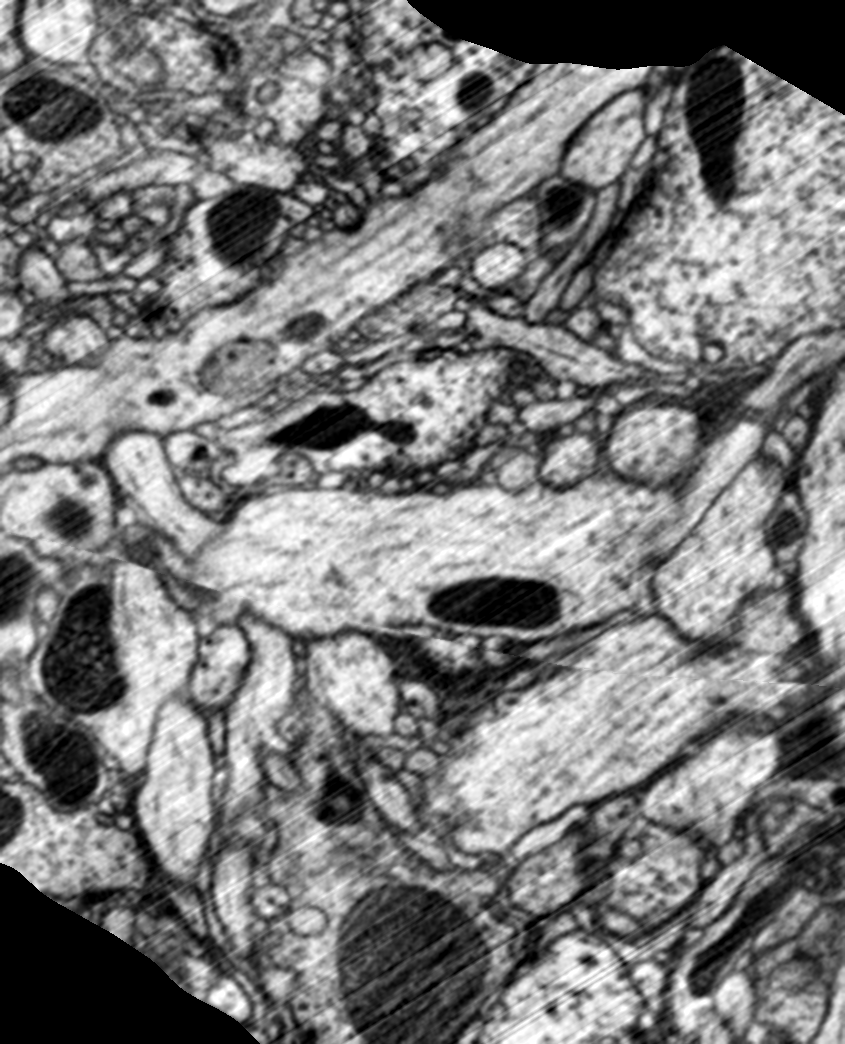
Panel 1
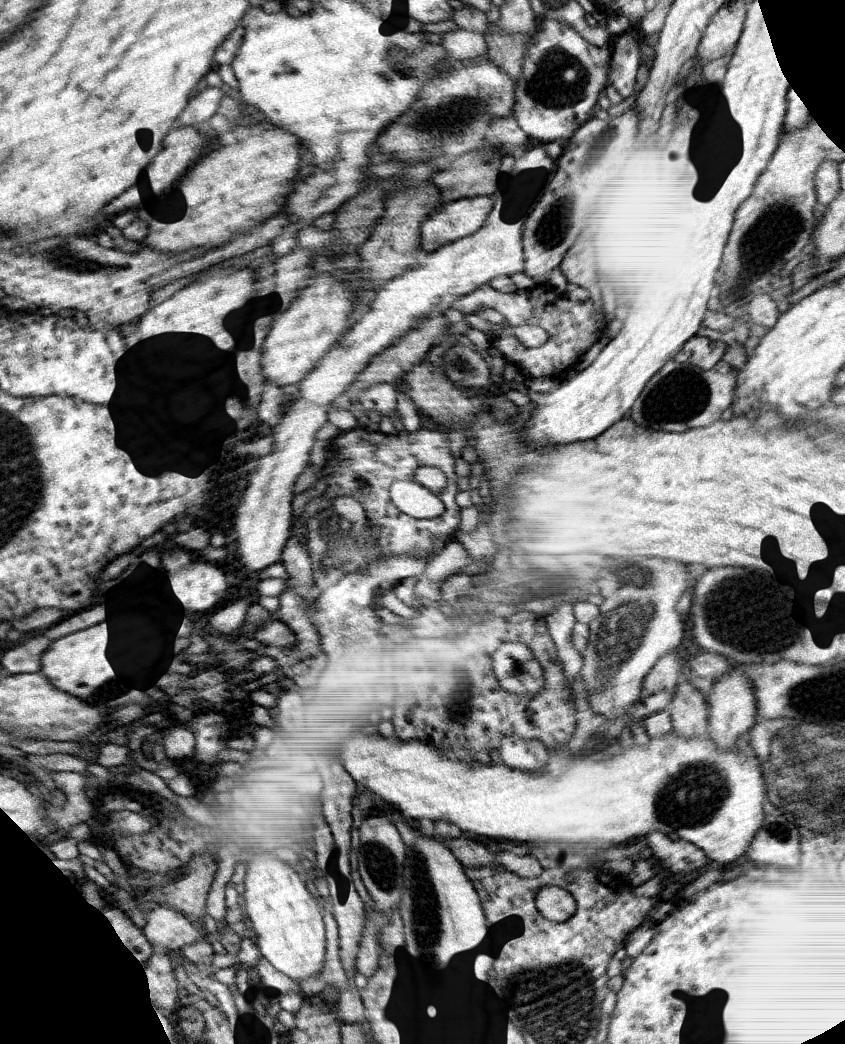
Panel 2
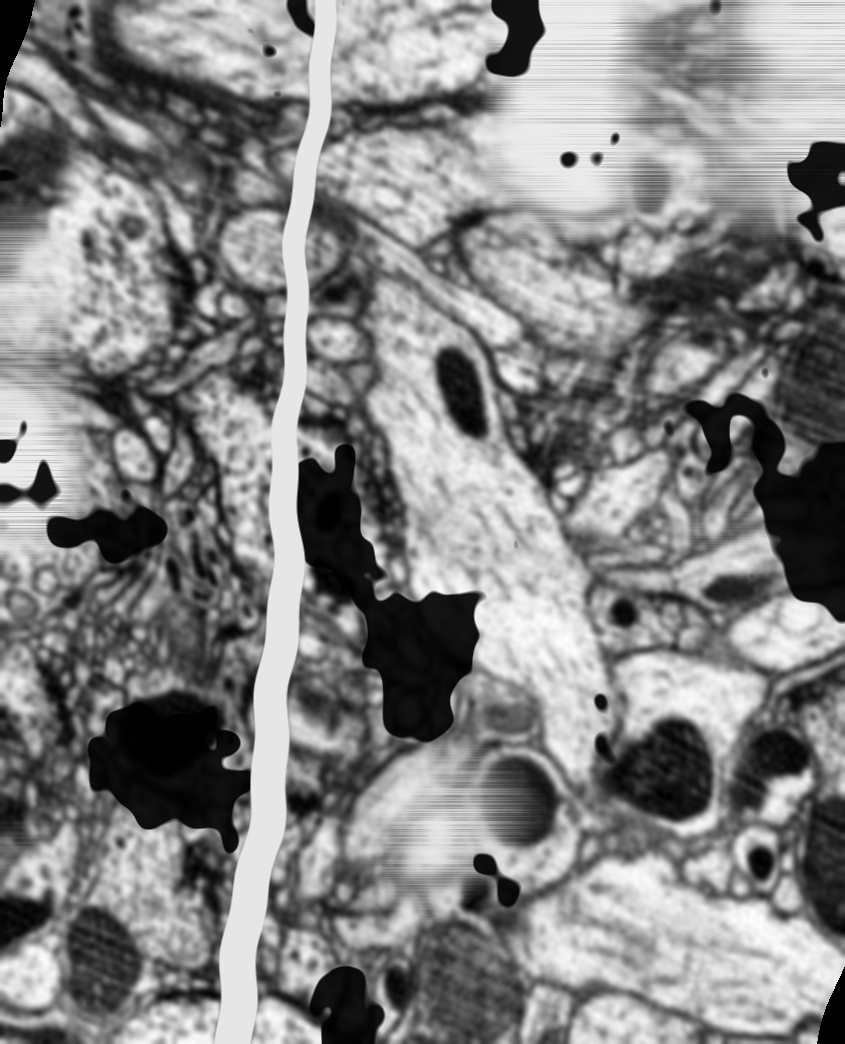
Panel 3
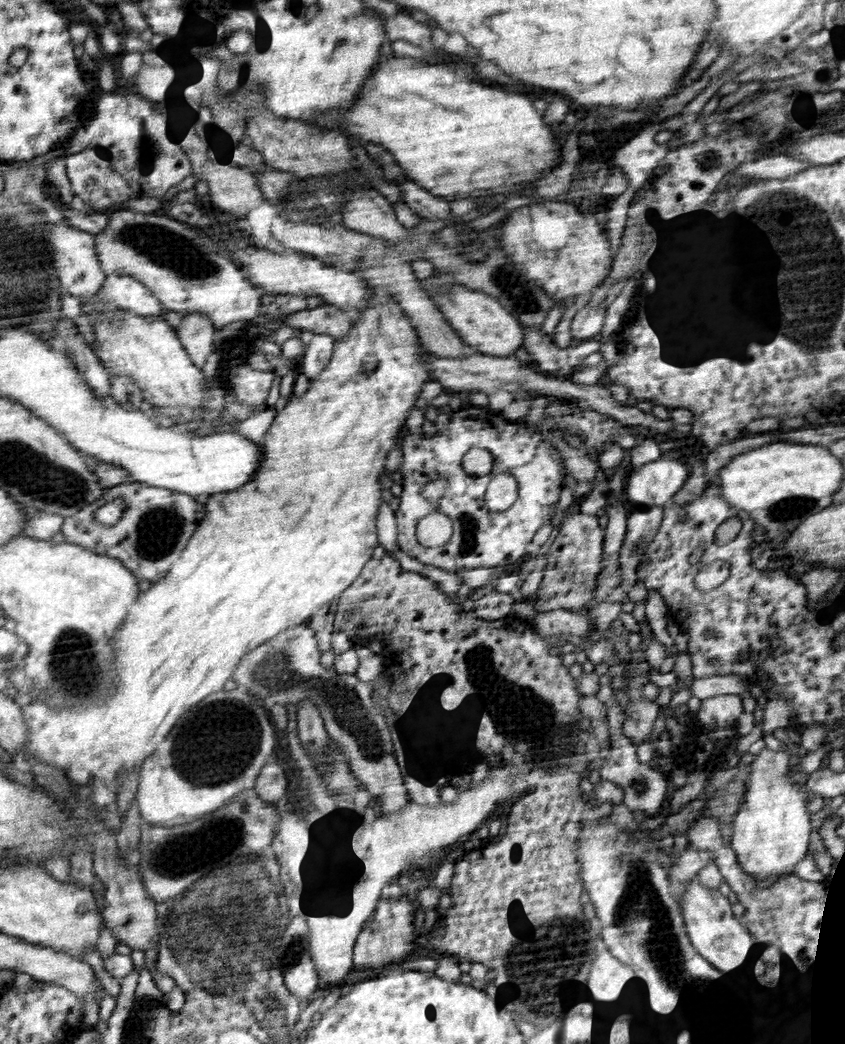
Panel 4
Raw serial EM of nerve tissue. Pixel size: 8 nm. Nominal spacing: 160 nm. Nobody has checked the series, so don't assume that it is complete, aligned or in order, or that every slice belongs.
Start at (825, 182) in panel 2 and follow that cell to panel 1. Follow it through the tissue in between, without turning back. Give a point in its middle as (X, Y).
(225, 995)

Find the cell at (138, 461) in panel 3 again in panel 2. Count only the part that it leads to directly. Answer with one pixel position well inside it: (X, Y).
(197, 587)

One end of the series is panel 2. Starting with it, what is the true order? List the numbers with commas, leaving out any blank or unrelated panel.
2, 4, 3, 1

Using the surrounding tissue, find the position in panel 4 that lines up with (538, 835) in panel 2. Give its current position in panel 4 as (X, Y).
(474, 818)

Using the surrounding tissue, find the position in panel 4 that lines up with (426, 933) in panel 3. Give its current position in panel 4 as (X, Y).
(278, 883)

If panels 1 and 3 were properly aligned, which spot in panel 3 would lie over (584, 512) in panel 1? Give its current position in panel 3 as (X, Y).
(356, 315)

